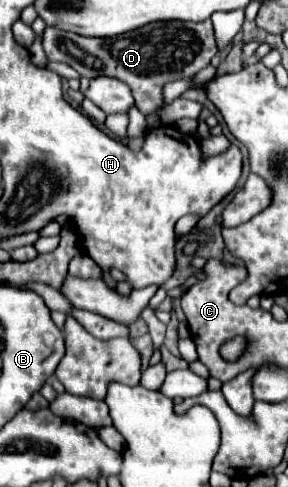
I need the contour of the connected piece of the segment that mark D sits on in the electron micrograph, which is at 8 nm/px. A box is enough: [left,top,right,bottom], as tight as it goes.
[42,20,216,114]

